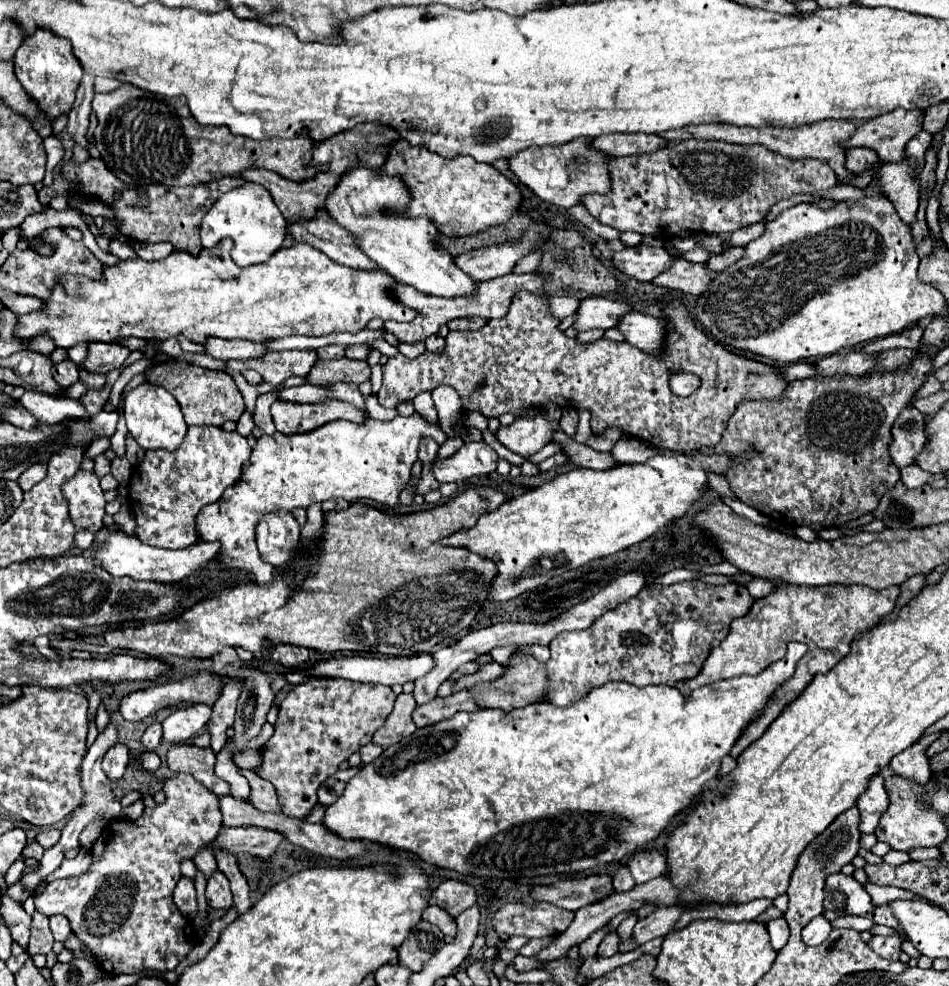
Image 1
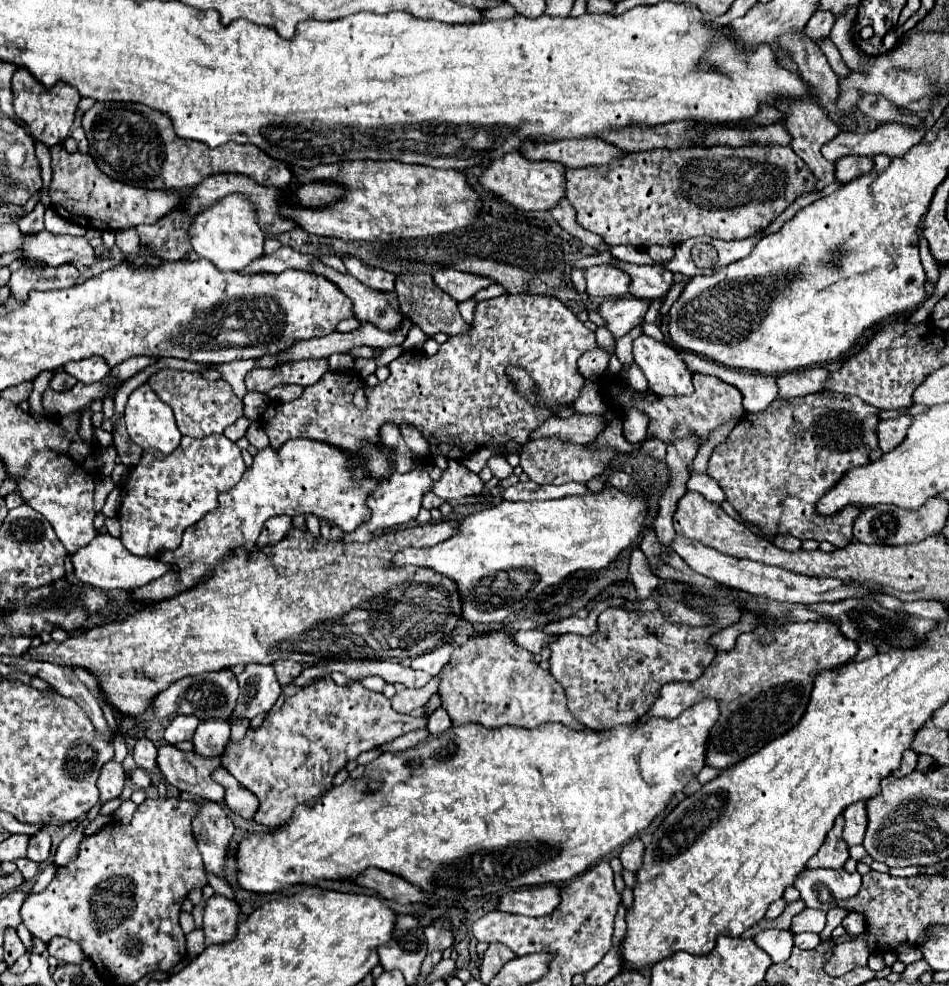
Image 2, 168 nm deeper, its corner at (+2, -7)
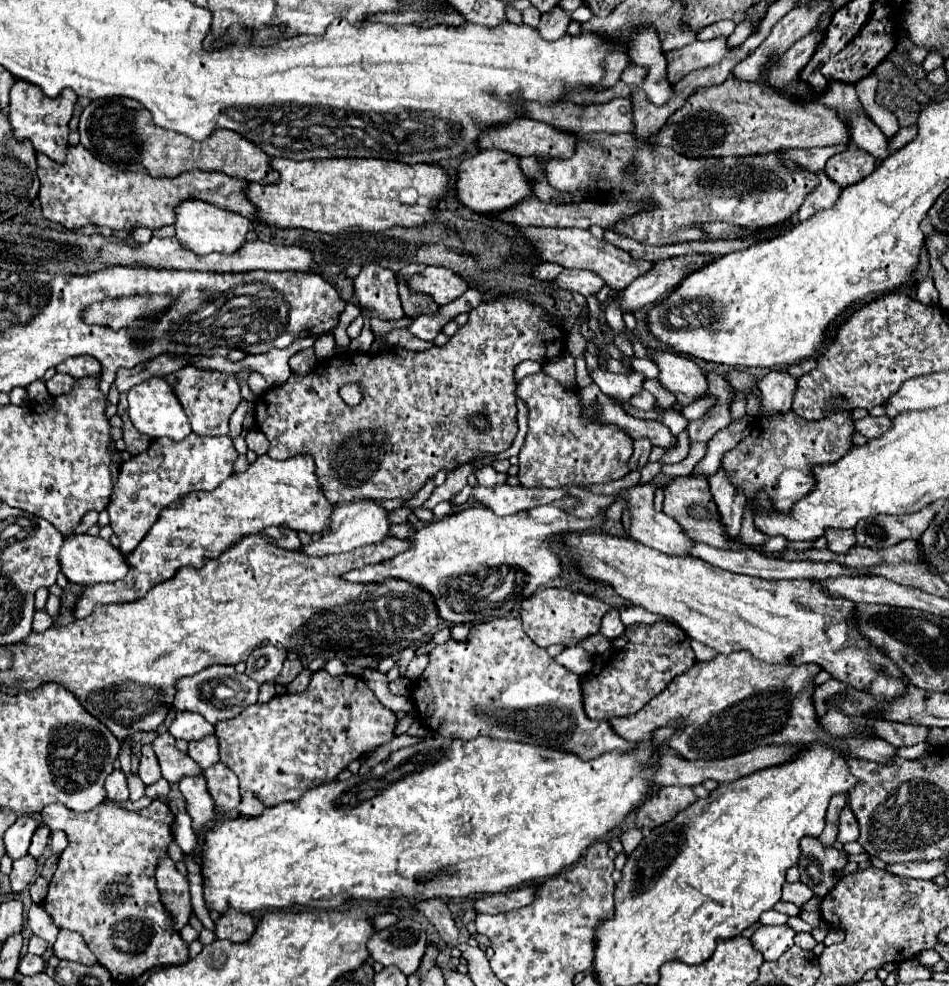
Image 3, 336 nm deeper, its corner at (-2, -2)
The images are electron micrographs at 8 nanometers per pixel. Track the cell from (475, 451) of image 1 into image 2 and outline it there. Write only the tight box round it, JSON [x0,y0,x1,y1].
[343,463,433,543]

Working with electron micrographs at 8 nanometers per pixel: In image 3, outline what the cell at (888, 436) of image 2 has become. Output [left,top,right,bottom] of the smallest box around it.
[855,416,891,438]

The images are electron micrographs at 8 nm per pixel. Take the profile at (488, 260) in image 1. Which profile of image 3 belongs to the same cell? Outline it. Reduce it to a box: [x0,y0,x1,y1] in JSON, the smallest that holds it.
[407,266,467,306]

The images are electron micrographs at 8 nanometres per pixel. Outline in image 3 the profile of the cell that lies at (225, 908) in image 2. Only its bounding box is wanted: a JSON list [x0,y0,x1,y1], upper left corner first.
[215,910,255,942]

